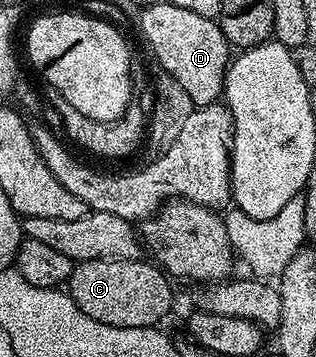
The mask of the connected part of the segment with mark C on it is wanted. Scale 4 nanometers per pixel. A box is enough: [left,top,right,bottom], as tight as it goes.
[68,259,174,328]

